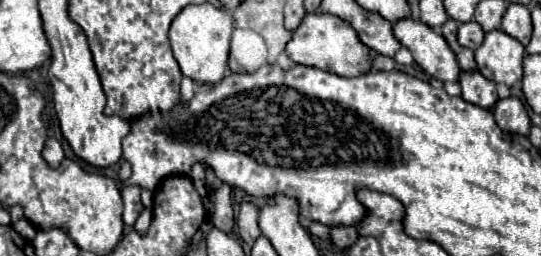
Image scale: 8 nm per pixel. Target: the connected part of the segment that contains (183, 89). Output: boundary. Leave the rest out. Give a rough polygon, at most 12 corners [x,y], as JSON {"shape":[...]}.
{"shape":[[183,76],[180,100],[187,103],[193,98],[194,82]]}

